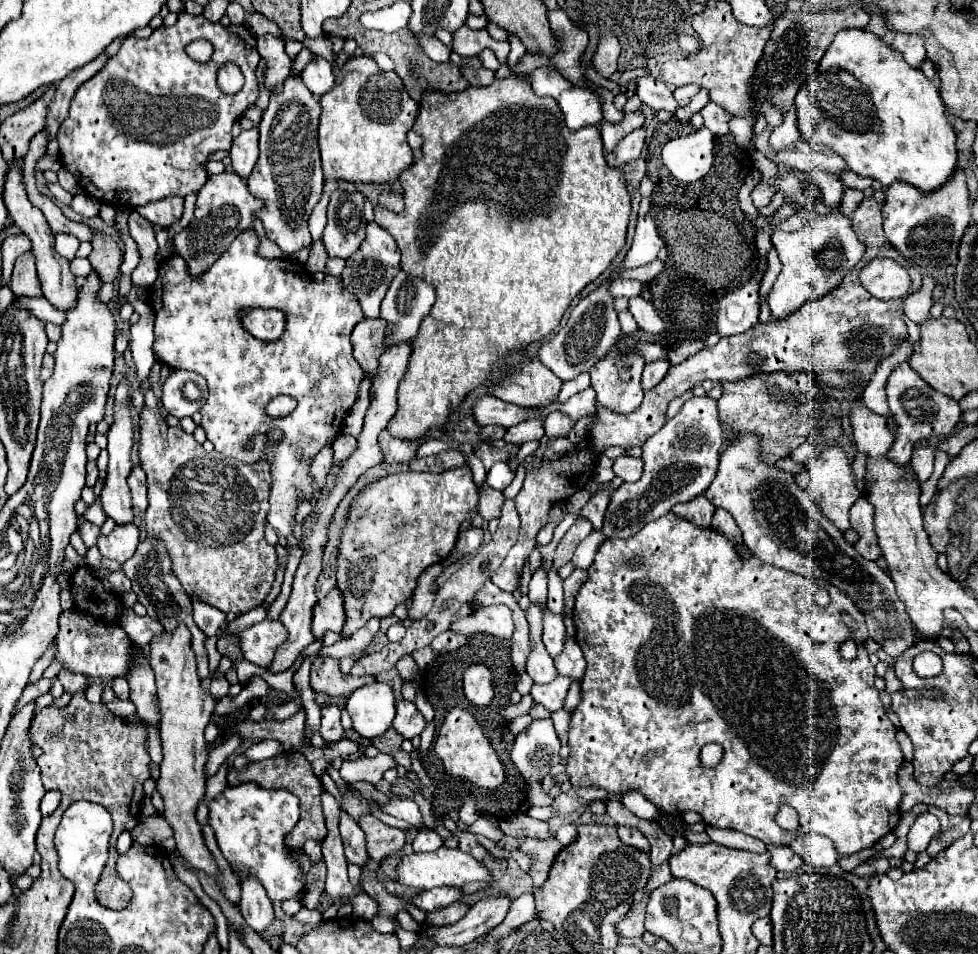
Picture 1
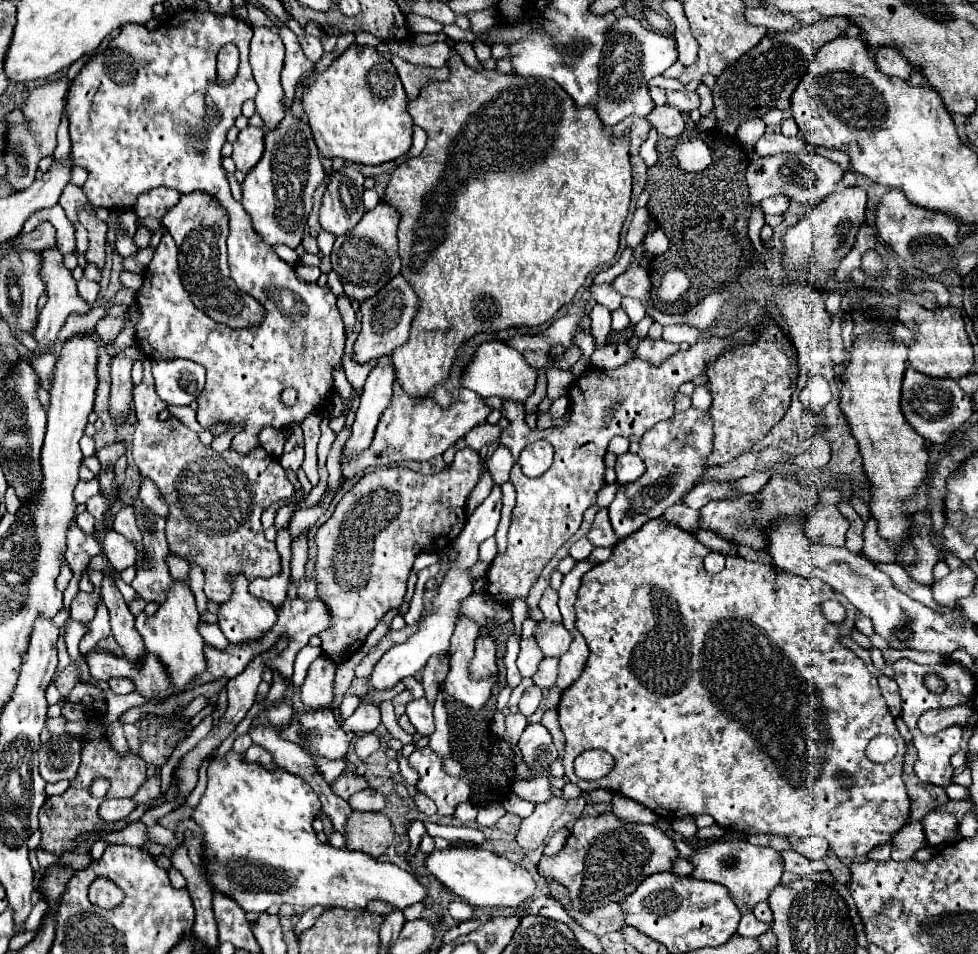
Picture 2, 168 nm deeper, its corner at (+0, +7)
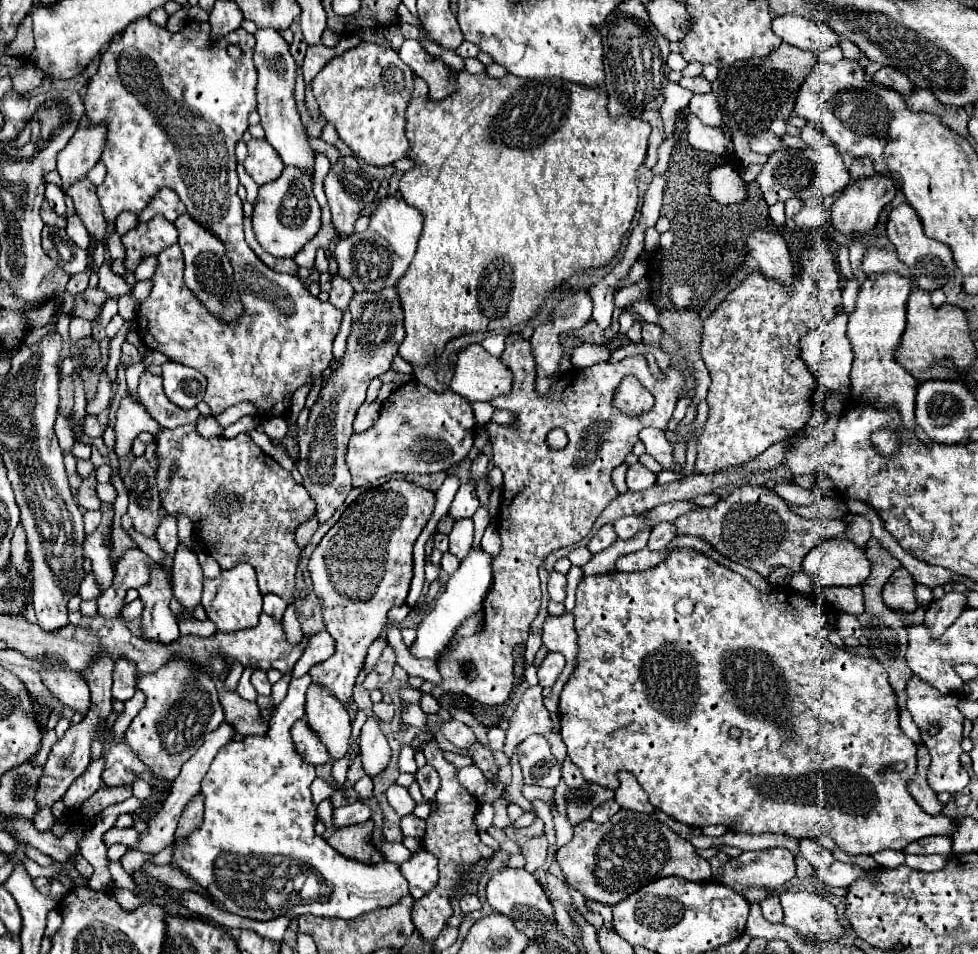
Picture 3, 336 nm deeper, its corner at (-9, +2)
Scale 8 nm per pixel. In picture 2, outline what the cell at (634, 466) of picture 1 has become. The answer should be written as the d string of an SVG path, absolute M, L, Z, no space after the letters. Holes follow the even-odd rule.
M623 453L617 455L617 465L615 465L615 473L617 473L617 481L619 483L629 483L635 481L643 475L645 465L641 461L641 457L637 457L635 453Z

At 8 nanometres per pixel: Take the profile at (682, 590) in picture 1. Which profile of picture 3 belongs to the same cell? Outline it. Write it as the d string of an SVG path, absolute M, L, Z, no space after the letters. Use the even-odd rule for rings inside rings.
M674 550L662 564L644 572L608 572L596 576L584 576L576 588L574 628L578 634L578 656L576 666L560 692L560 734L568 748L568 758L582 770L582 776L604 788L618 788L618 772L626 770L636 776L640 786L650 798L656 810L666 812L670 818L704 828L722 824L732 832L748 834L788 834L792 838L816 838L830 836L848 854L876 854L880 850L904 850L908 844L936 834L952 836L956 820L946 814L926 814L908 792L908 780L916 772L916 744L898 726L896 694L888 684L888 674L870 656L844 654L828 642L828 634L836 624L834 610L822 610L822 602L802 596L794 588L772 588L770 594L758 592L744 576L716 564L712 558L696 550ZM680 598L694 600L694 612L680 616L674 604ZM736 726L742 736L732 740L728 730ZM904 760L906 768L900 774L880 776L878 768L890 762Z

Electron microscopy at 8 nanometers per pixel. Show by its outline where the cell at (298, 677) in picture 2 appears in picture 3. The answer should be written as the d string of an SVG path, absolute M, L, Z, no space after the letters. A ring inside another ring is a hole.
M308 674L290 680L288 694L268 722L266 734L244 736L242 742L228 742L228 746L220 748L202 782L202 792L206 798L204 822L182 842L172 844L170 864L174 864L184 874L190 874L230 914L252 920L272 920L278 916L296 918L302 914L350 920L364 912L392 906L402 896L410 894L408 882L396 864L380 862L372 866L348 860L314 832L318 814L316 806L312 804L310 784L316 778L316 772L312 764L306 764L294 752L290 736L290 726L304 716L306 690L310 682L312 678Z

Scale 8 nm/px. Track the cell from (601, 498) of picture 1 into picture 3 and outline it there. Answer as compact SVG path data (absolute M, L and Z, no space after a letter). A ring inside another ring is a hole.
M606 524L606 526L602 526L602 528L592 536L592 540L586 544L586 548L588 548L592 554L598 554L598 552L606 550L614 540L616 540L614 528L612 528L612 524Z

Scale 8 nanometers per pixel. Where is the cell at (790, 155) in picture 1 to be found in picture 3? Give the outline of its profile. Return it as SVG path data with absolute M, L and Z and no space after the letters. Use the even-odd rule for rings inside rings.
M764 130L750 140L750 150L758 152L758 154L772 154L772 152L782 150L782 148L784 148L782 140L778 136L774 136L770 130Z

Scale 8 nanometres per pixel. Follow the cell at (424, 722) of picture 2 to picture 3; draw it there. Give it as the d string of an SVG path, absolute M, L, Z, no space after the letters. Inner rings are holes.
M448 720L448 722L444 722L442 726L440 726L440 732L454 744L454 746L458 746L458 748L470 748L474 742L476 742L476 736L474 736L474 732L466 726L466 724L462 724L462 722L458 722L458 720Z

